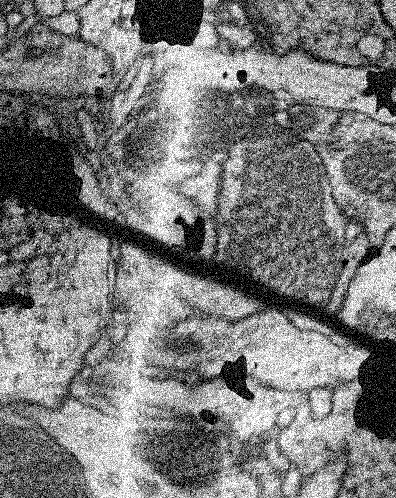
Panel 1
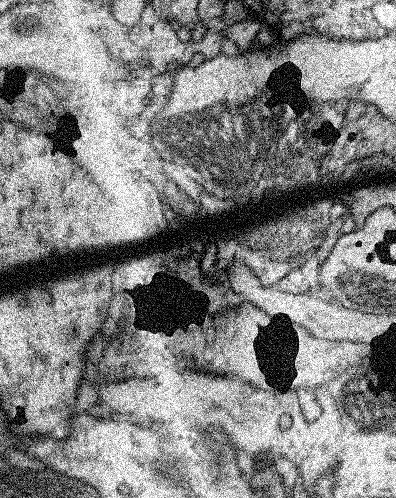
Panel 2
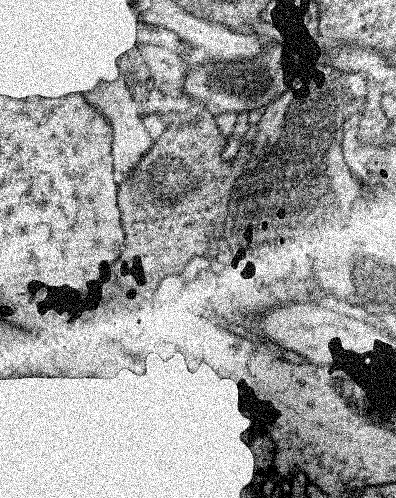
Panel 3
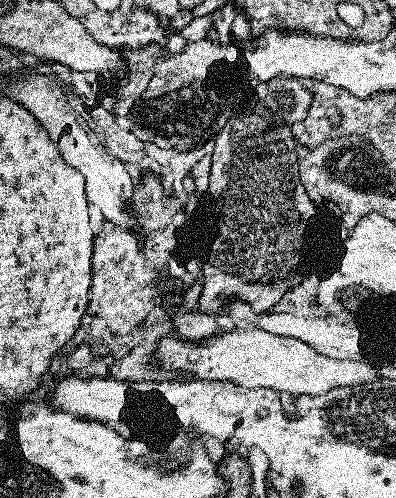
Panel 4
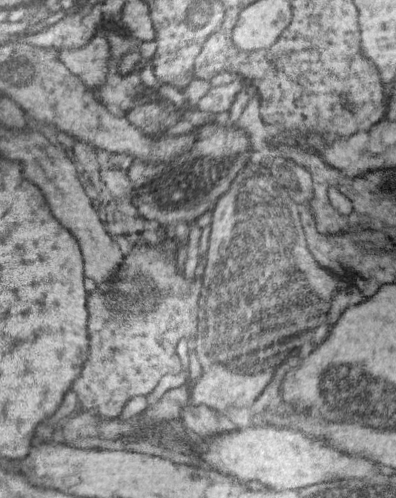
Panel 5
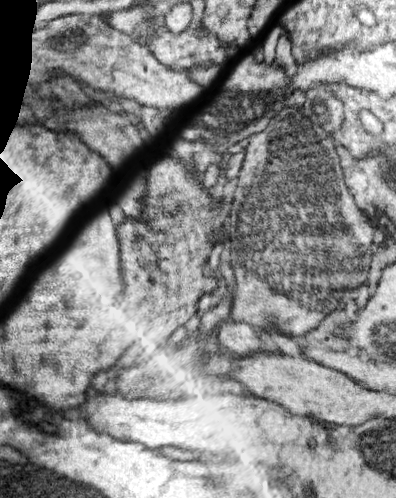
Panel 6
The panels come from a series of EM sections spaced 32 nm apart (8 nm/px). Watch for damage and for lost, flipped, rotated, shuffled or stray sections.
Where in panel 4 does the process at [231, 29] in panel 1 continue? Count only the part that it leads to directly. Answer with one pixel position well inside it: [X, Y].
[225, 19]

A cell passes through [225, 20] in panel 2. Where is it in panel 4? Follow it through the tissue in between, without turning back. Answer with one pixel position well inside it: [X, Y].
[208, 6]

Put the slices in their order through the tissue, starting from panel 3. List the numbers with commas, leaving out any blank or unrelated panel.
3, 5, 6, 4, 2, 1

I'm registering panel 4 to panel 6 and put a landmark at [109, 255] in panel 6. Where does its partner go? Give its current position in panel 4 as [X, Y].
[83, 249]

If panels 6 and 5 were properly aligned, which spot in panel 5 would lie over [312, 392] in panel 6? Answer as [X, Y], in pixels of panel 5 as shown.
[262, 460]

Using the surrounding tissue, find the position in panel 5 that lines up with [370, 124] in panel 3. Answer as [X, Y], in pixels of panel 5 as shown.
[326, 220]

